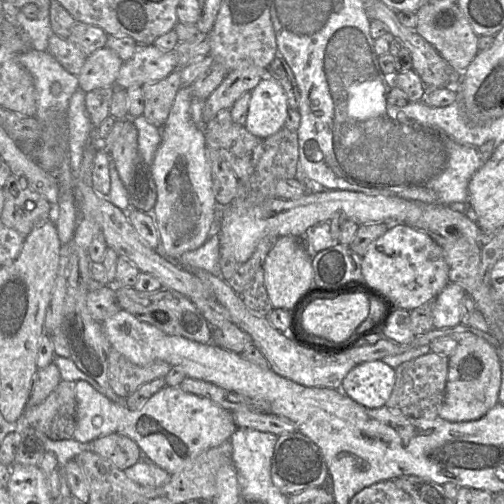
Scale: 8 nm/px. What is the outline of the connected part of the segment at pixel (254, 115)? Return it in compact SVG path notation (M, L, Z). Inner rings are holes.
M268 76L250 93L244 126L254 136L266 139L284 127L289 111L287 95L284 89Z

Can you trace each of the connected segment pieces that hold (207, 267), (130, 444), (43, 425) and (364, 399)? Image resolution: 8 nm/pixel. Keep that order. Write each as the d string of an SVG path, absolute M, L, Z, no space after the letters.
M211 235L201 247L183 253L177 261L186 269L218 274L220 259L219 237Z
M119 433L108 434L93 440L90 443L90 449L121 470L139 462L141 456L137 443Z
M64 381L40 404L26 407L23 416L29 426L52 440L73 438L76 427L76 382Z
M382 360L356 365L343 379L340 390L359 405L384 407L395 384L395 369Z

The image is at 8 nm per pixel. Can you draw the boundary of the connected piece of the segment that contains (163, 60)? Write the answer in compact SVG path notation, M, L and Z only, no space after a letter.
M137 45L131 59L124 62L116 80L116 87L127 89L164 79L178 69L174 51L164 51L150 45Z

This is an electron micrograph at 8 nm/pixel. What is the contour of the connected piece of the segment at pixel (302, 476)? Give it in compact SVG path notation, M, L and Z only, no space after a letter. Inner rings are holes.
M301 432L278 436L271 461L271 479L274 486L284 495L290 496L307 489L322 487L328 469L320 448Z

